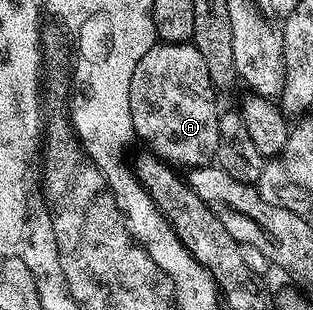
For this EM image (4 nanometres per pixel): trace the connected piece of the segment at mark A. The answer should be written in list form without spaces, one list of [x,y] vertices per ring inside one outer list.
[[[156,42],[149,53],[137,61],[137,69],[133,69],[133,81],[129,81],[129,113],[133,117],[130,130],[139,134],[150,150],[171,165],[184,163],[187,169],[206,167],[214,160],[219,140],[221,107],[215,104],[215,97],[217,90],[209,79],[205,57],[201,57],[192,42]]]

